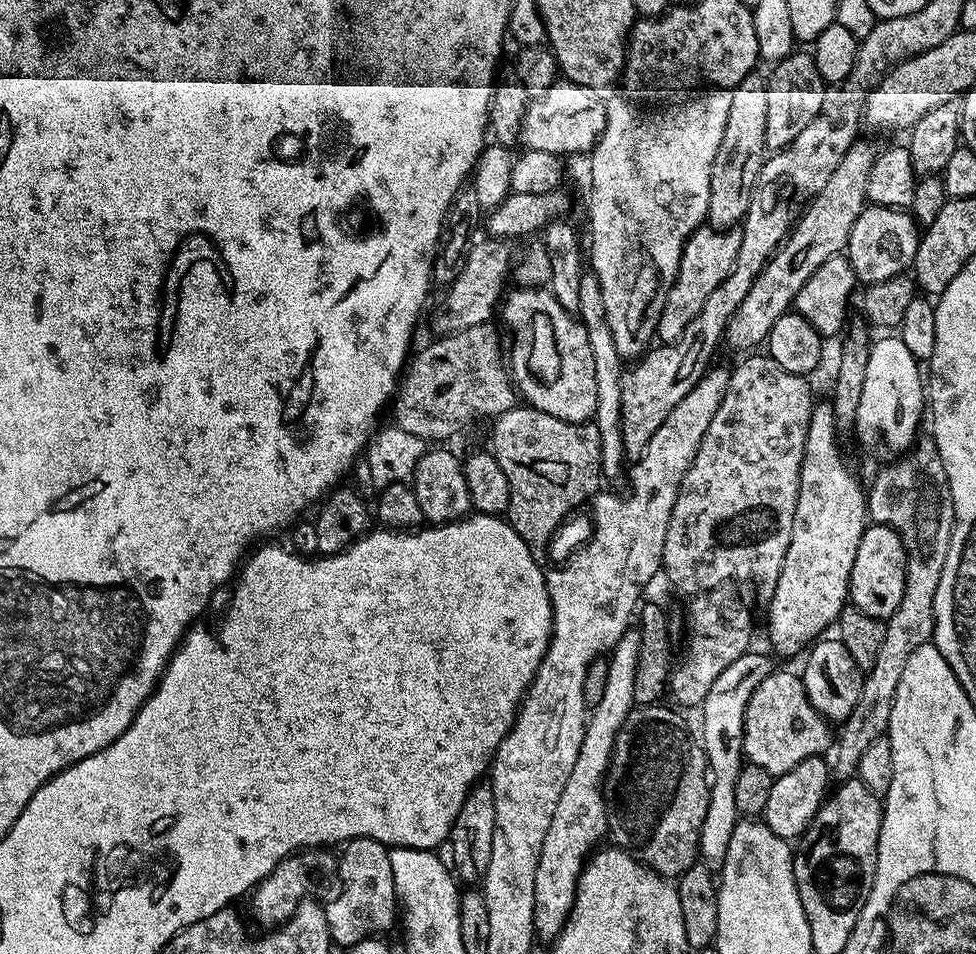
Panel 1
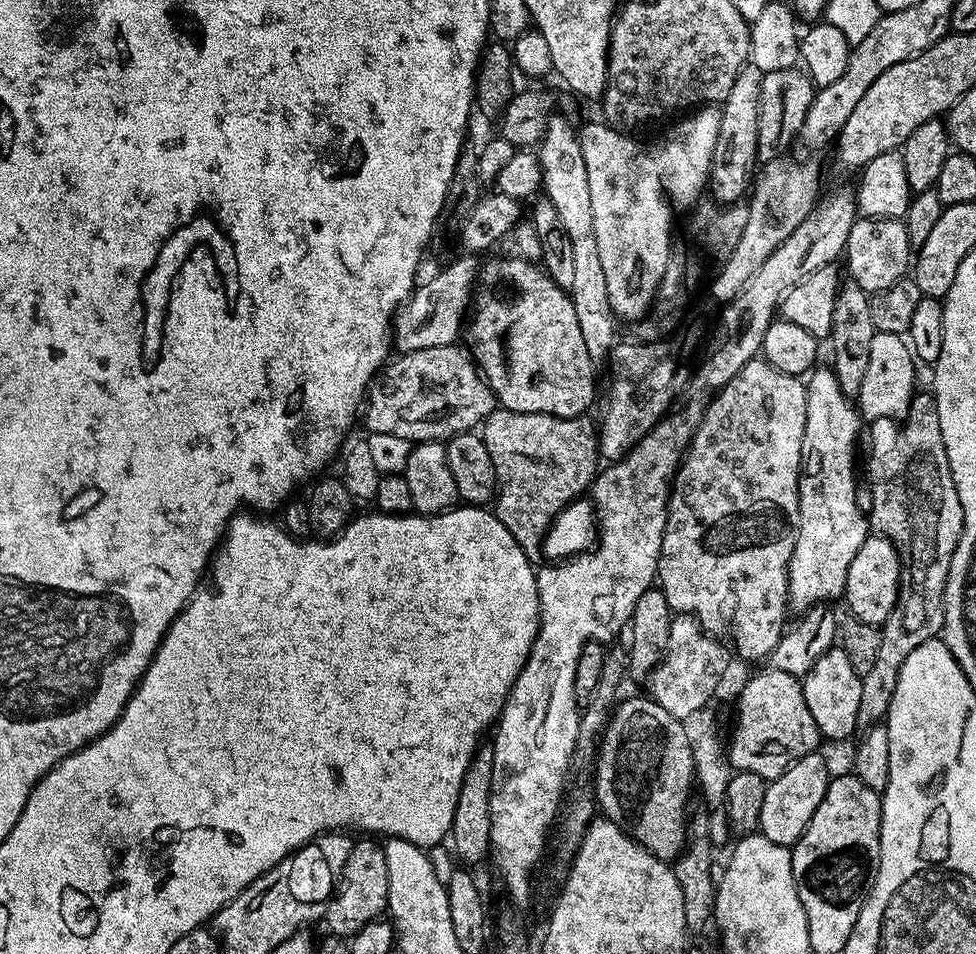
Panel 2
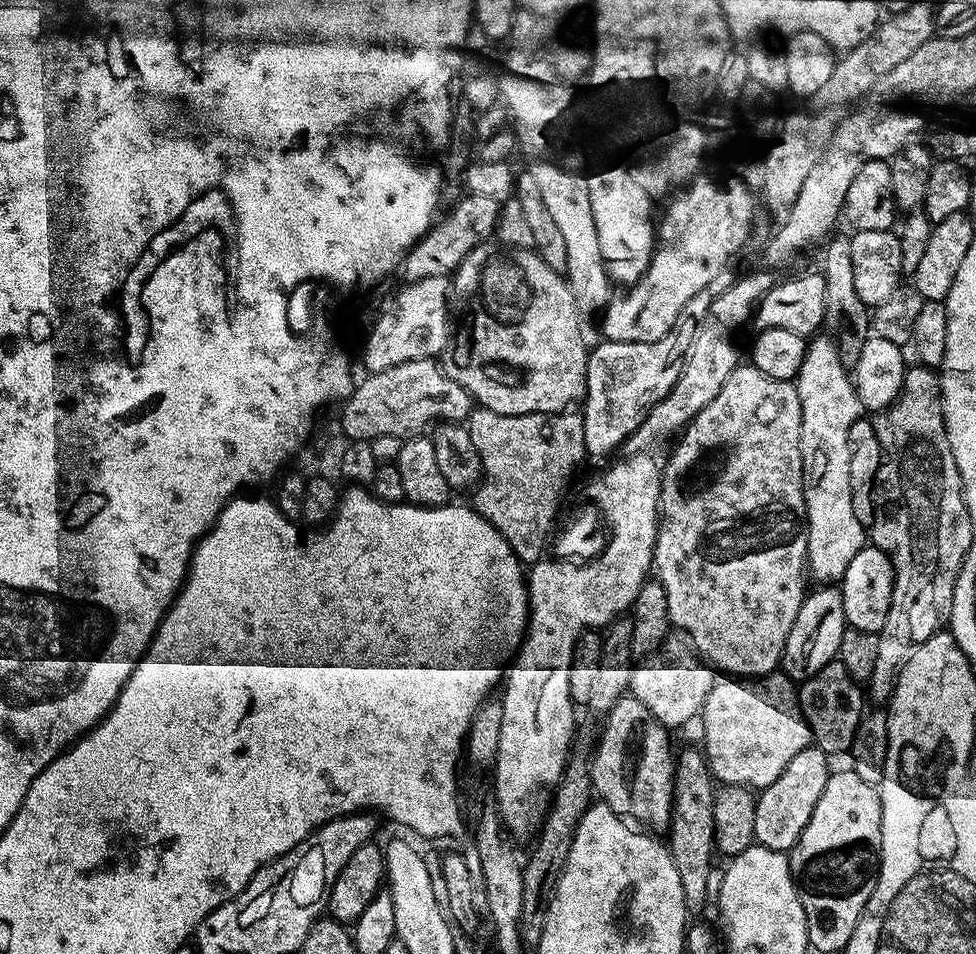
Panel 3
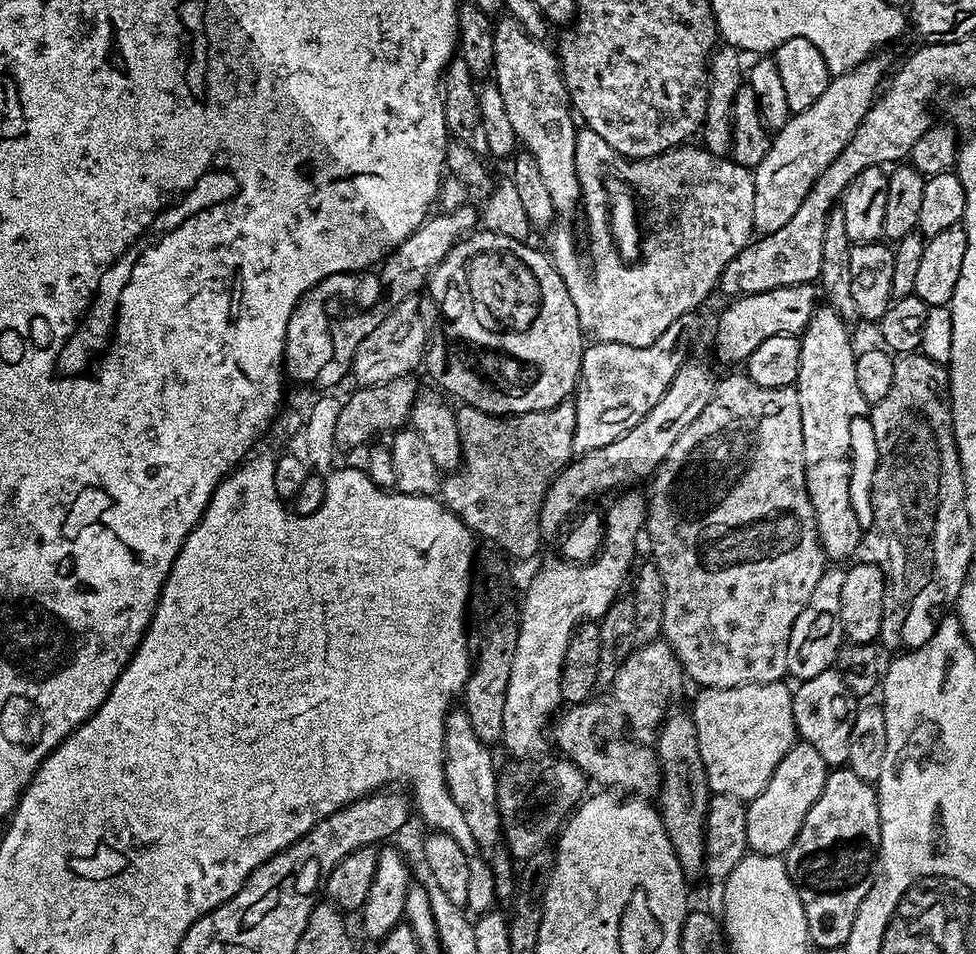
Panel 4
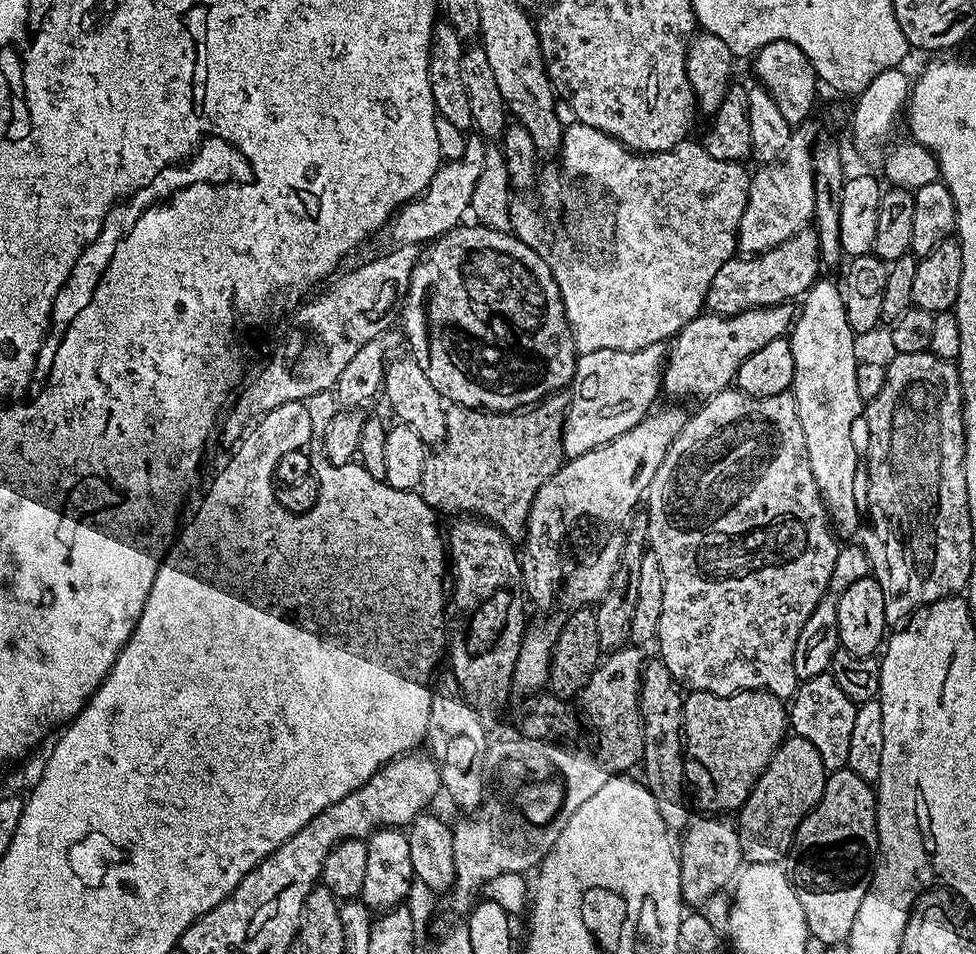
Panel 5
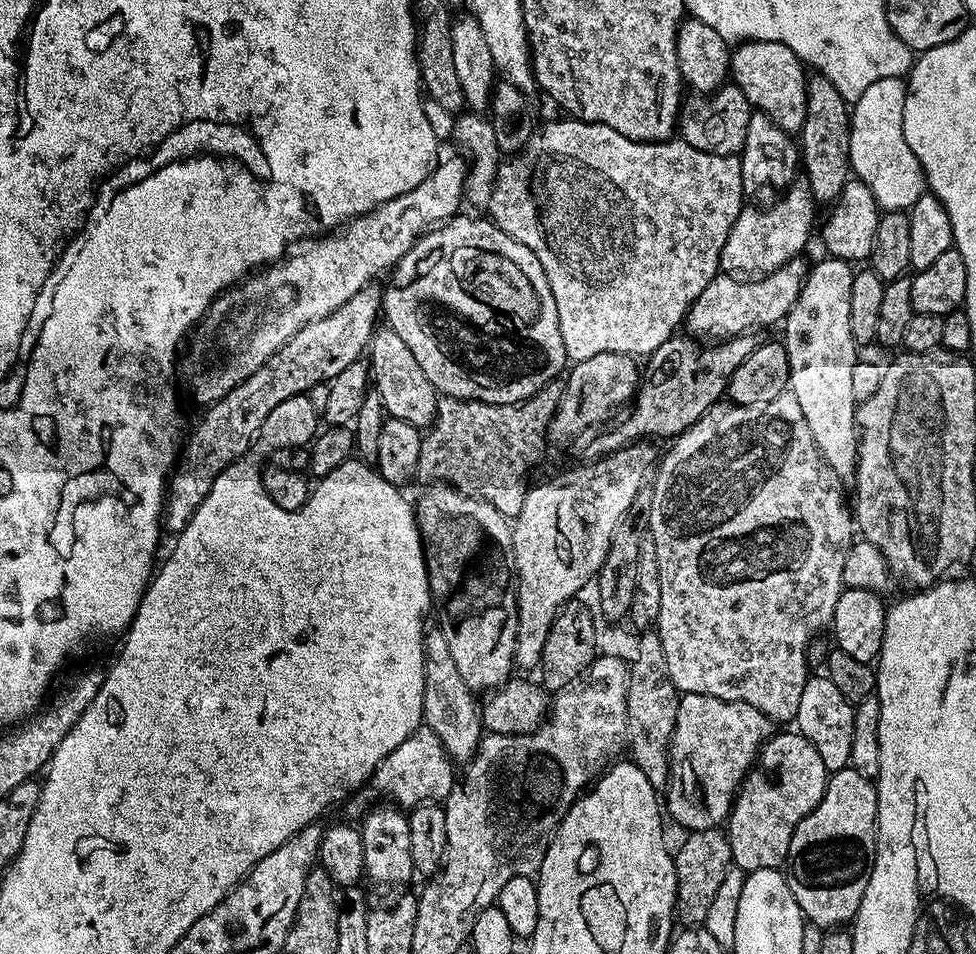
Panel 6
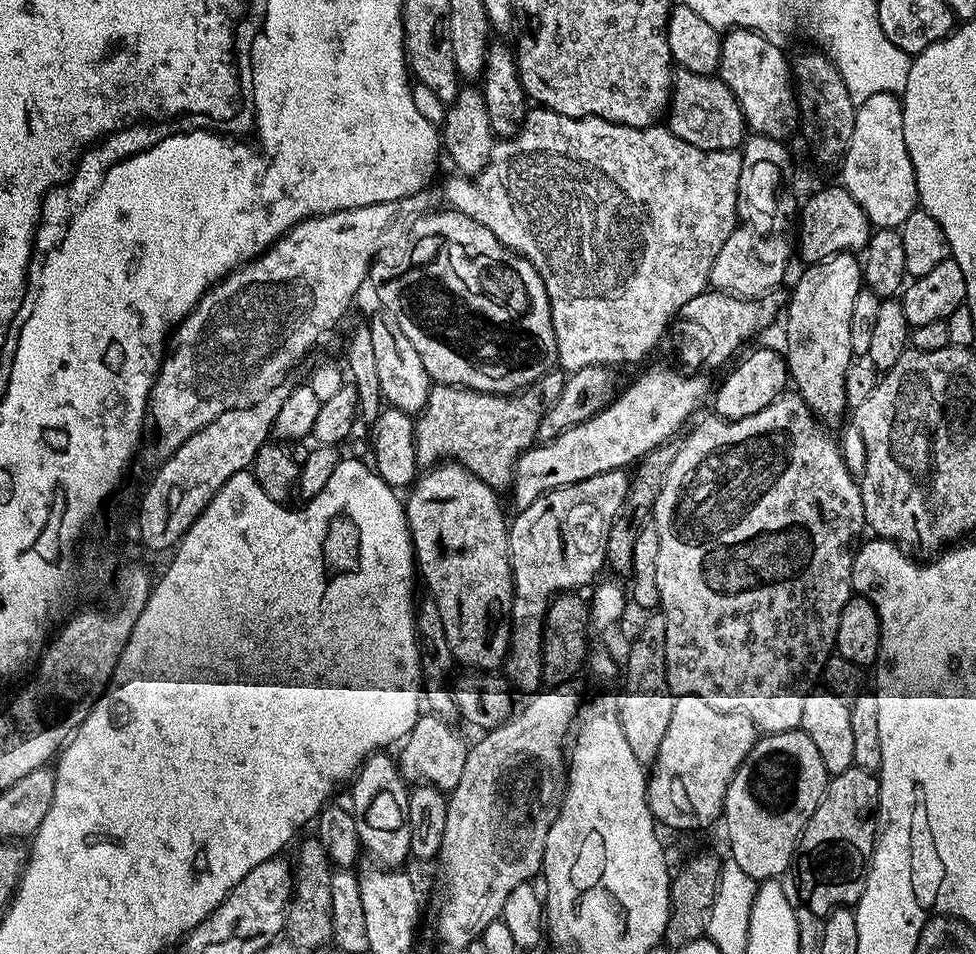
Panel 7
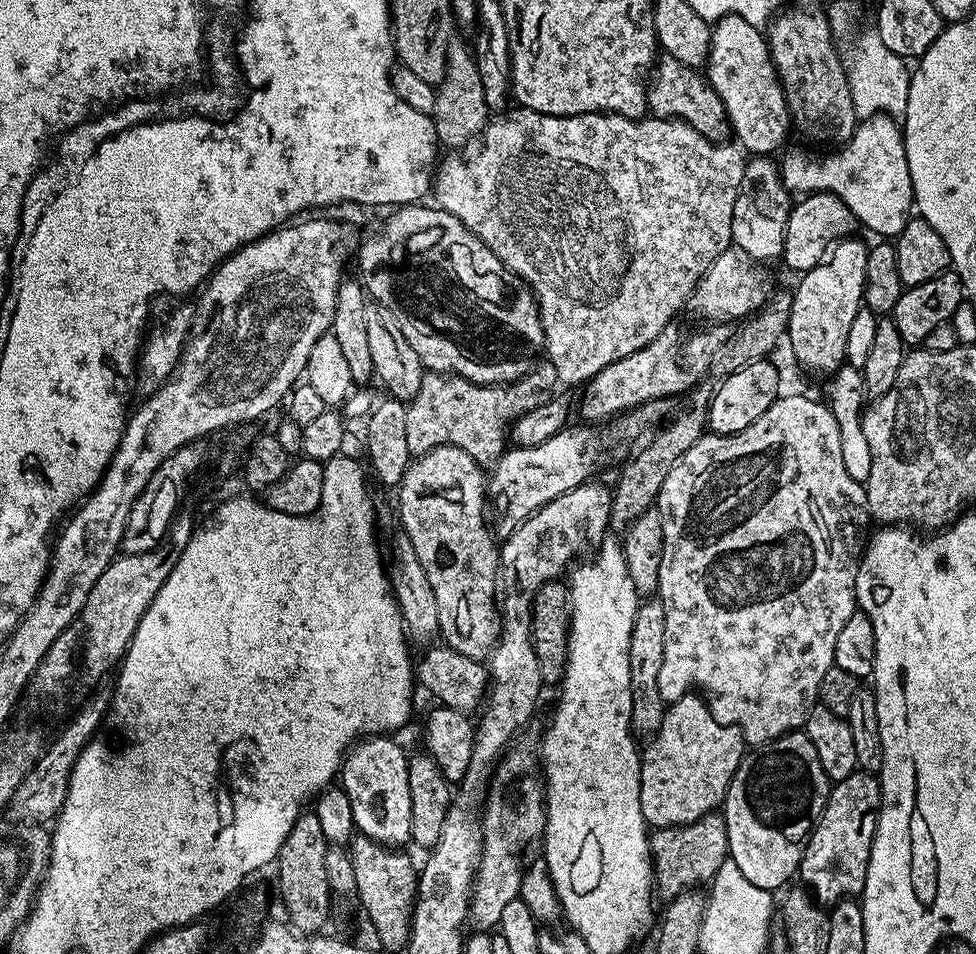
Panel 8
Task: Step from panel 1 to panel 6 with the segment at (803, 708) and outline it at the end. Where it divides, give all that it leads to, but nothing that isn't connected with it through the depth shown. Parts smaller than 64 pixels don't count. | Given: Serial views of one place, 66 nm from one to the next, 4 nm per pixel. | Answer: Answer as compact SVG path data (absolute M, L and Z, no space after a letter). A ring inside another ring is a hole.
M683 693L678 706L678 718L672 735L670 755L672 775L668 778L666 812L673 816L688 832L701 832L707 828L720 828L727 821L736 793L740 790L749 768L752 767L764 741L773 735L774 724L762 710L742 702L719 700L706 694Z

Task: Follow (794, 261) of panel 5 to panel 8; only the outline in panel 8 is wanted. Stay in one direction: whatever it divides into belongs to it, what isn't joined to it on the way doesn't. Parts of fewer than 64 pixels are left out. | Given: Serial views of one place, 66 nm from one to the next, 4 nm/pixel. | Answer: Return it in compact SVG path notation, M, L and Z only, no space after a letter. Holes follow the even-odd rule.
M724 326L709 328L712 328L709 332L688 332L676 337L665 331L642 350L634 350L634 354L626 354L626 358L618 358L618 362L610 362L610 366L598 370L598 374L583 385L580 416L584 420L581 421L611 421L650 400L672 398L675 392L684 394L695 388L711 373L714 358L720 353L722 342L726 342L729 333Z

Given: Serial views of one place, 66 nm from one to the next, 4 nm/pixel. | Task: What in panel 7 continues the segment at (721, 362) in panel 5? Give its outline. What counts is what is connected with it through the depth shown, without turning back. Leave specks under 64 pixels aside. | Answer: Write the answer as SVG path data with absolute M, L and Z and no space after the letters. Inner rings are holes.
M648 368L624 393L621 391L611 404L590 417L585 424L567 428L552 440L527 448L512 472L510 493L515 507L522 509L530 506L530 502L542 494L567 484L582 482L586 478L594 478L594 474L606 474L618 468L627 469L650 450L669 443L673 439L672 435L710 396L708 380L704 377L707 375L680 372L672 368Z

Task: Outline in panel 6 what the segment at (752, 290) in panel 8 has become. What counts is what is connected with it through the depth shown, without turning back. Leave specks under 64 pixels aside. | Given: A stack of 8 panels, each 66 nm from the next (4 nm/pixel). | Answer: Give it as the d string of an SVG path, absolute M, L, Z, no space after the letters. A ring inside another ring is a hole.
M796 182L781 196L784 197L780 201L777 199L767 207L745 206L738 214L720 255L720 267L725 273L759 278L777 272L783 264L801 255L800 251L807 246L808 235L812 232L812 194L803 183Z

